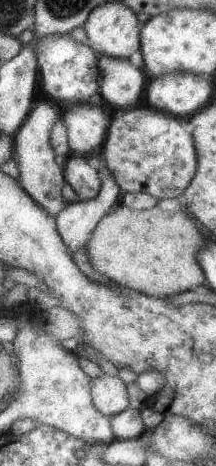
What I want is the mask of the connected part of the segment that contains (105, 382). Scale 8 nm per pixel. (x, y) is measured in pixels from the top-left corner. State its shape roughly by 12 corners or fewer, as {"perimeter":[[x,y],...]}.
{"perimeter":[[101,374],[91,383],[94,405],[111,417],[129,408],[126,384]]}

